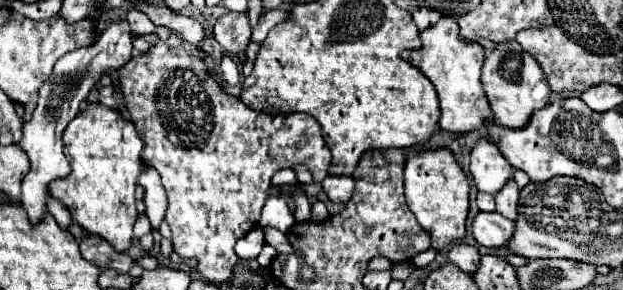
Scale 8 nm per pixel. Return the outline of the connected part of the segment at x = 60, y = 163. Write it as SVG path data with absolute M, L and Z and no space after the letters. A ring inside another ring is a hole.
M127 20L113 22L109 28L101 32L101 36L91 46L79 48L59 58L51 78L47 78L39 88L37 108L31 120L23 122L23 136L19 140L19 148L29 156L31 162L31 170L23 178L21 186L21 206L25 208L31 224L39 224L47 214L49 184L57 178L65 178L71 174L71 166L63 154L63 142L61 142L63 130L79 114L81 102L87 100L91 88L99 84L101 76L123 68L131 58L133 58L133 36L129 22Z

